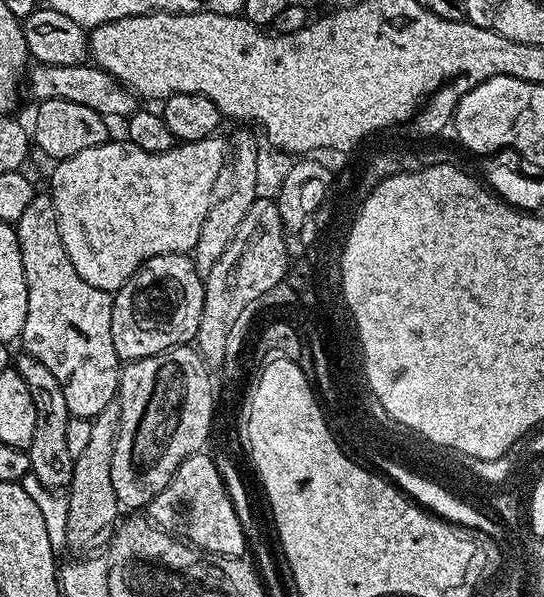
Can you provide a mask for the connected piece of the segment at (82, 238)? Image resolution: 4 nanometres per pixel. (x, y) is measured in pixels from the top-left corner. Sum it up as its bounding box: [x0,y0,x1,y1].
[50,134,226,294]

